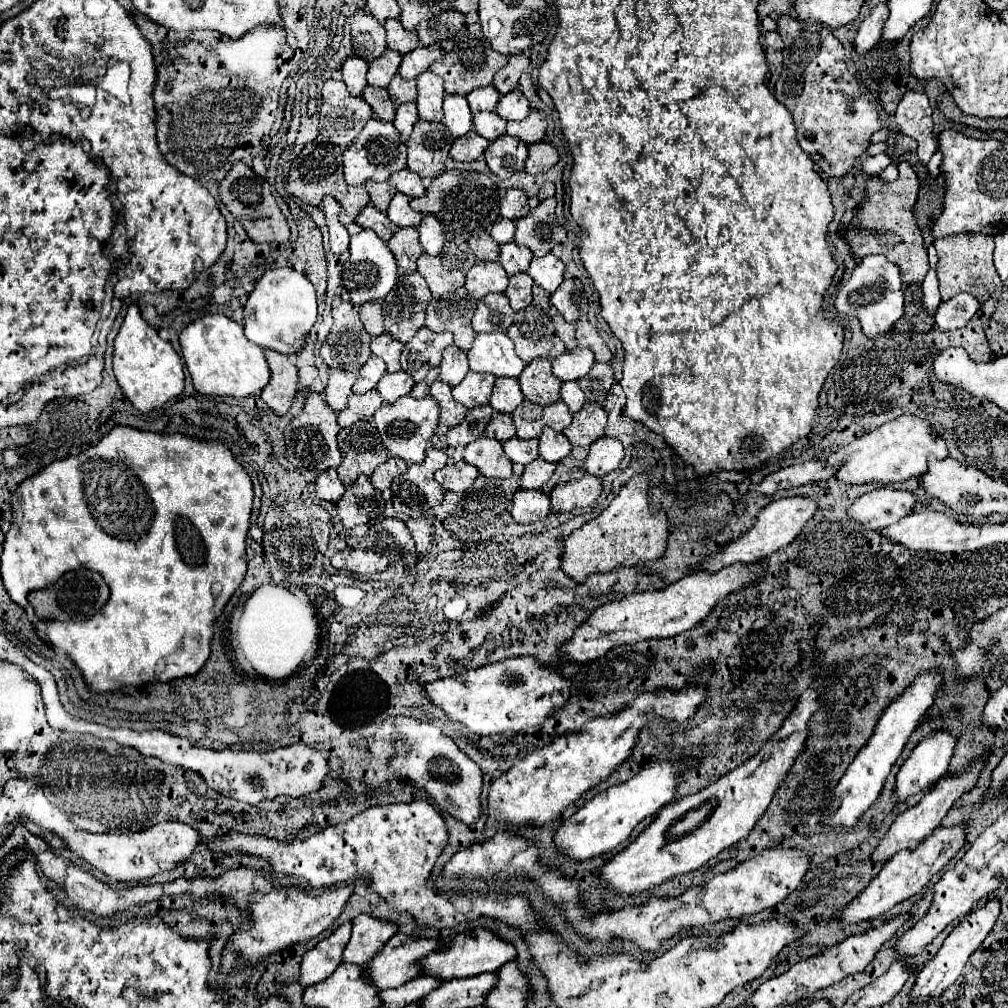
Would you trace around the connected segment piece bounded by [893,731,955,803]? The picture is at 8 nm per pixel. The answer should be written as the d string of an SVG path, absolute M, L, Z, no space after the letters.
M937 731L925 737L901 765L895 777L893 799L897 803L903 803L919 791L931 789L947 773L953 747L955 737L945 731Z

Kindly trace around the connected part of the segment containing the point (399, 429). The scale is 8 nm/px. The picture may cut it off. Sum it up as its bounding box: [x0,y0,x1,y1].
[373,395,439,463]

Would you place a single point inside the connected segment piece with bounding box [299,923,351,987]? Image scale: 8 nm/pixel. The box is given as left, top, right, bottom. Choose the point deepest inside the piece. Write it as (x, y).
(319, 963)

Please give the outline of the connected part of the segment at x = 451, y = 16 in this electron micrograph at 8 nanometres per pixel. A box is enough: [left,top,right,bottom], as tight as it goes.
[417,11,465,51]

